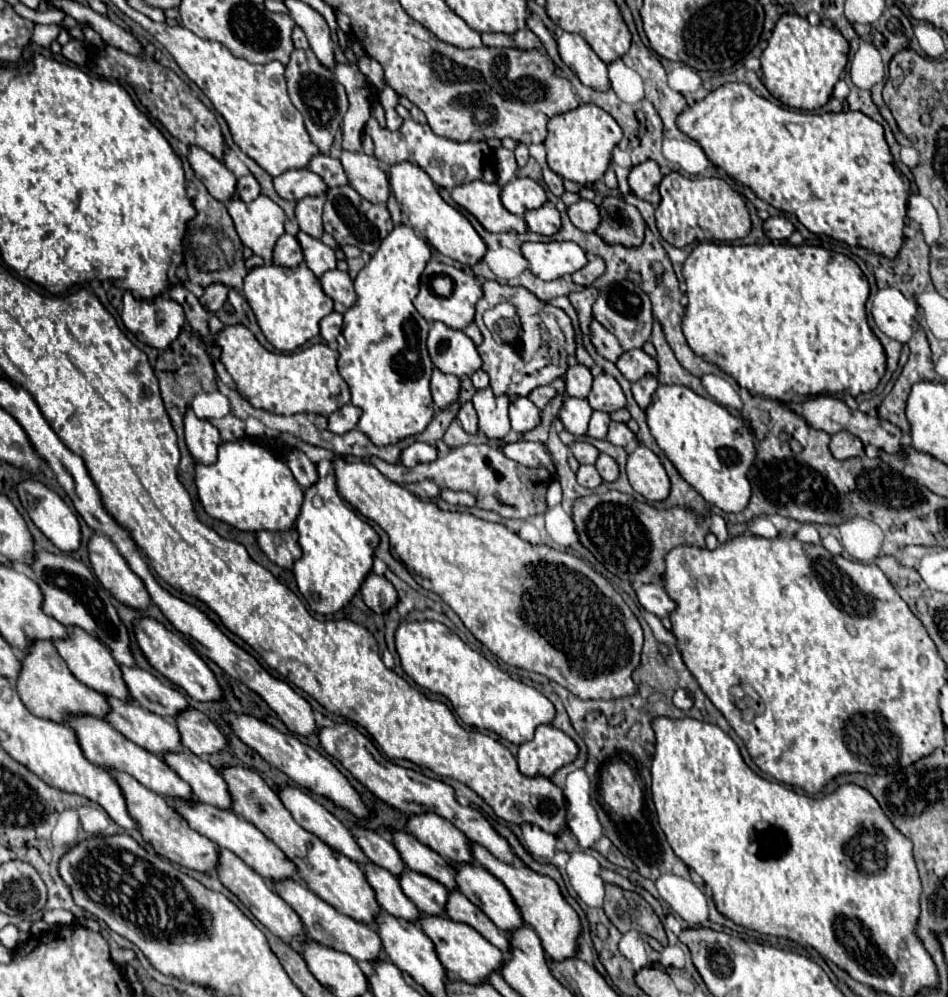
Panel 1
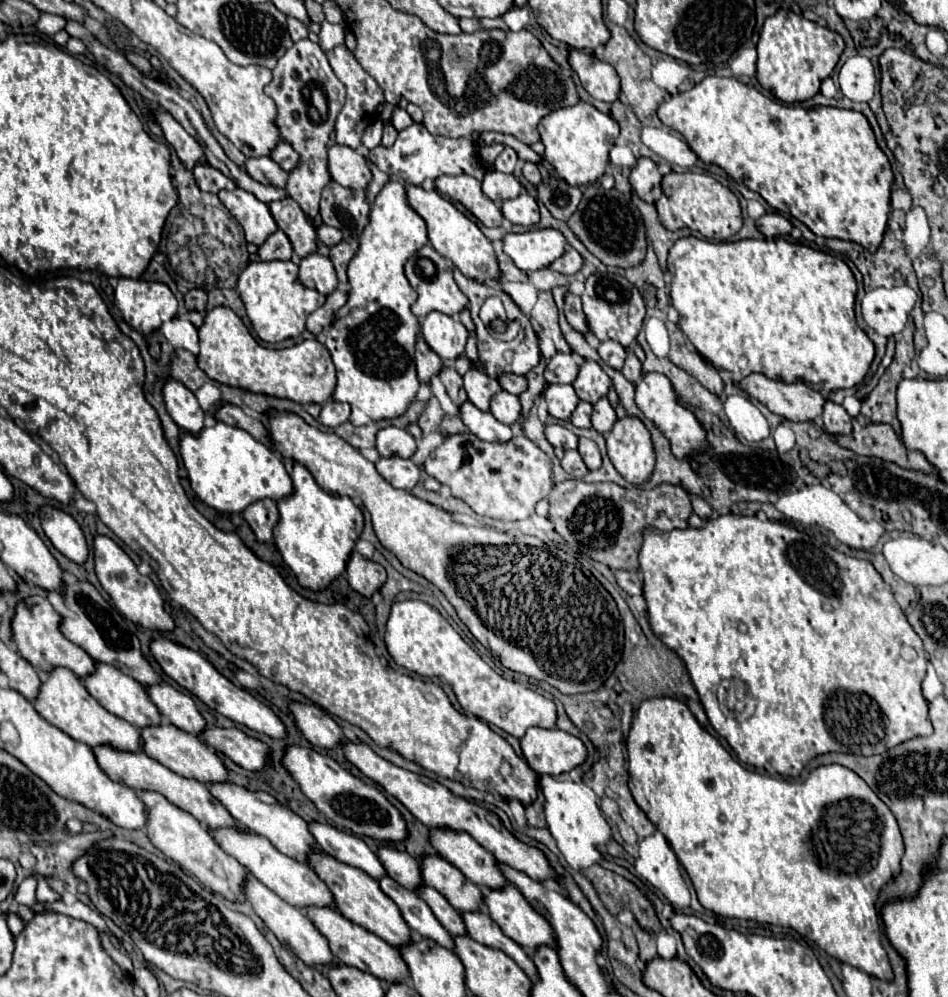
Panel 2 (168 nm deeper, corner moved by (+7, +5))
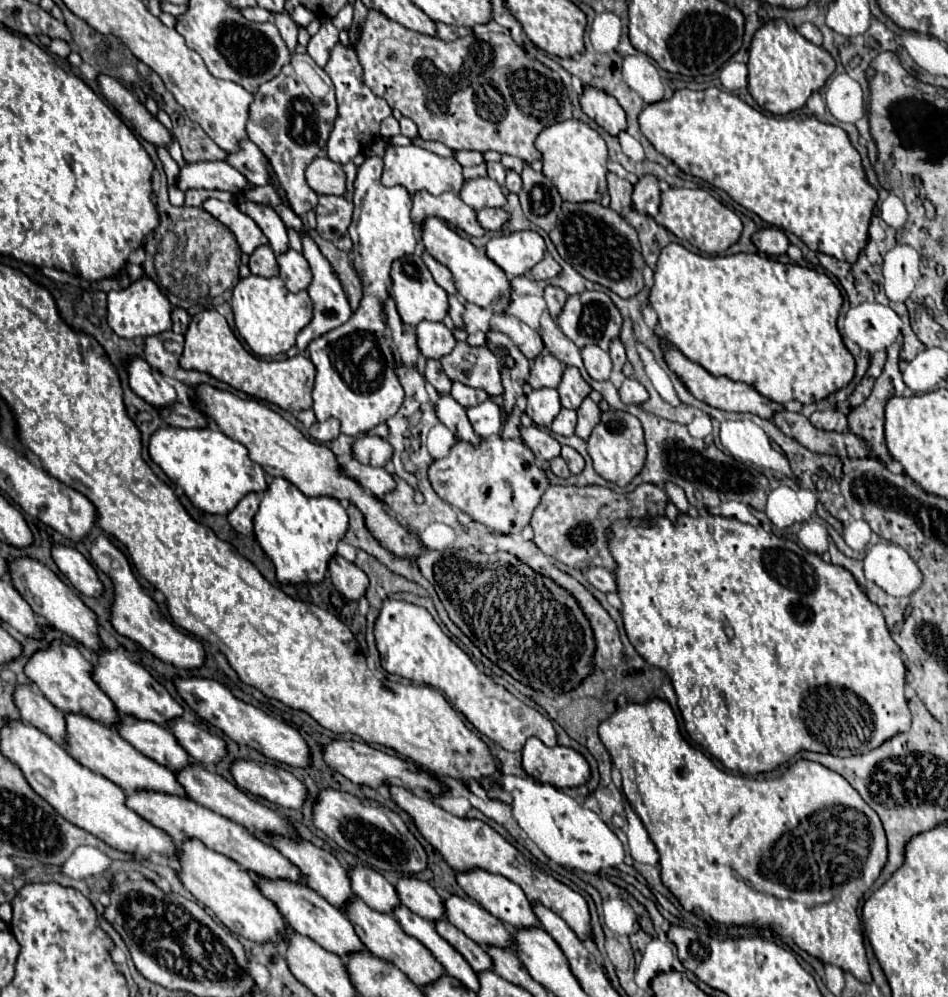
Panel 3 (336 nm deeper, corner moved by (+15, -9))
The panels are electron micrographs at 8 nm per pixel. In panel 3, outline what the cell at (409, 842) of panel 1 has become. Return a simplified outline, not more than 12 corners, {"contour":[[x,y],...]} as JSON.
{"contour":[[451,894],[445,918],[479,946],[513,944],[477,902]]}

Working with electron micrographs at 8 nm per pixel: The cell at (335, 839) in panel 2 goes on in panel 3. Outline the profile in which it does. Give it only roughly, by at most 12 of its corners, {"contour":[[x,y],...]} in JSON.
{"contour":[[351,866],[355,896],[373,910],[399,906],[393,884],[369,866]]}

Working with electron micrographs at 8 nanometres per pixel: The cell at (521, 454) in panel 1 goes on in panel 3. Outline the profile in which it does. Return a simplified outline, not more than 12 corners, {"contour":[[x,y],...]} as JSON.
{"contour":[[449,394],[439,396],[437,416],[457,440],[481,442],[465,408]]}

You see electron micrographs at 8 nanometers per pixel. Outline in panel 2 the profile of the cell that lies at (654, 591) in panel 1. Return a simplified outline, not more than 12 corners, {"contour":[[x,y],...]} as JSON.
{"contour":[[613,570],[627,594],[643,594],[637,570]]}

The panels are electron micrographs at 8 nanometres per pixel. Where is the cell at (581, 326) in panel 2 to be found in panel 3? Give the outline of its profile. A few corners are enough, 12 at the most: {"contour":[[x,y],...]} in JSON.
{"contour":[[547,286],[543,298],[551,318],[557,320],[567,294],[557,286]]}

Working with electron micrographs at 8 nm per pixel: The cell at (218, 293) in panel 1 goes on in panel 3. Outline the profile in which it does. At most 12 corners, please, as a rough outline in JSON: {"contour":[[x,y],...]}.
{"contour":[[175,308],[171,314],[173,332],[183,334],[191,318],[187,310]]}

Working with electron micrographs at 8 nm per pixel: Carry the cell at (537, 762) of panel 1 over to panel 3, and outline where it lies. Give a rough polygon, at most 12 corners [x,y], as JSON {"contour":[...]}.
{"contour":[[539,738],[523,746],[523,770],[555,788],[589,780],[587,760]]}

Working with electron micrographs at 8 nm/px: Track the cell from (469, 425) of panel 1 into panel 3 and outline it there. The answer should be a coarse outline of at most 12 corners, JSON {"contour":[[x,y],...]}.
{"contour":[[427,360],[427,382],[439,392],[451,392],[451,380],[441,362]]}

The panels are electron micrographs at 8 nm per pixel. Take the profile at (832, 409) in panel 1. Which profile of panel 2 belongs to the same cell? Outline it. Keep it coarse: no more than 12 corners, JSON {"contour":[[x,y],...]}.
{"contour":[[753,372],[737,386],[787,420],[815,420],[825,398]]}

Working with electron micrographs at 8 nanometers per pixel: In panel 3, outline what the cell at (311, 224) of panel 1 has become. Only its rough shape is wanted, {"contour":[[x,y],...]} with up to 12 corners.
{"contour":[[287,64],[259,86],[249,140],[269,158],[289,206],[303,216],[319,196],[305,168],[337,118]]}

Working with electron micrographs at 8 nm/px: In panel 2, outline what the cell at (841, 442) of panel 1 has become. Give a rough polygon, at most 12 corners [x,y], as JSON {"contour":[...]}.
{"contour":[[827,400],[823,428],[829,434],[849,434],[851,416]]}

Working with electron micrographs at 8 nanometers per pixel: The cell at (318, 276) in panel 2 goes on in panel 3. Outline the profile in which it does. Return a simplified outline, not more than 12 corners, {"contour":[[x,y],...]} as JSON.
{"contour":[[303,254],[277,256],[289,292],[309,288],[313,274]]}

